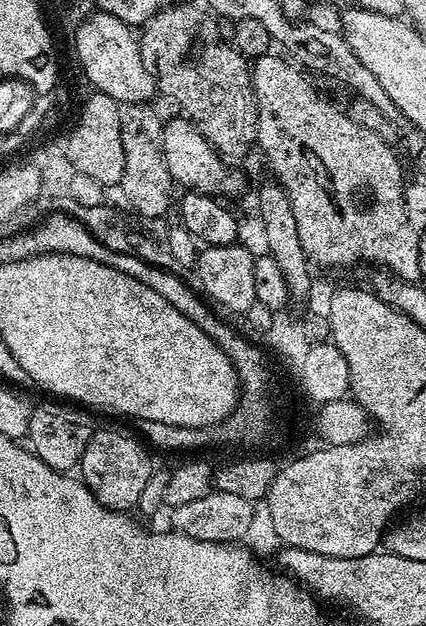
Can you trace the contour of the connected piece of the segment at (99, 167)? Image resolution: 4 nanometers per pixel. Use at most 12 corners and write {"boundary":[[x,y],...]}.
{"boundary":[[91,92],[64,142],[76,170],[121,186],[122,105]]}

